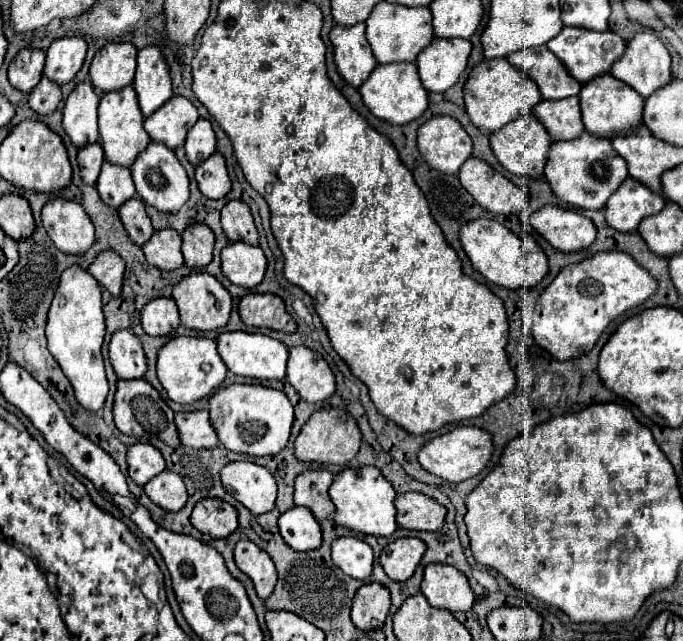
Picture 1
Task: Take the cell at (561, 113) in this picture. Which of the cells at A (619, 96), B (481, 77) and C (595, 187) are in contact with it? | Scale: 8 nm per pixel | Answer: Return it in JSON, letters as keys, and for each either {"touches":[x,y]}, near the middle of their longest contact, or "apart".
{"A":{"touches":[581,113]},"B":{"touches":[536,105]},"C":{"touches":[570,138]}}

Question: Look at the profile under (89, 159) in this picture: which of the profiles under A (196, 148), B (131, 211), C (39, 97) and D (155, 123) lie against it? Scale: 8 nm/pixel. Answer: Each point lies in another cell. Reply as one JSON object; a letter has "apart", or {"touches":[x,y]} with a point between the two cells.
{"A":"apart","B":"apart","C":"apart","D":"apart"}

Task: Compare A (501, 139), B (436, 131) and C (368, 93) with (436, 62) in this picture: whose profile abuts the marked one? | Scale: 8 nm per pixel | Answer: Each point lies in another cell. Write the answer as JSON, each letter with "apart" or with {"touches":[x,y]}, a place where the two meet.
{"A":"apart","B":"apart","C":{"touches":[419,77]}}

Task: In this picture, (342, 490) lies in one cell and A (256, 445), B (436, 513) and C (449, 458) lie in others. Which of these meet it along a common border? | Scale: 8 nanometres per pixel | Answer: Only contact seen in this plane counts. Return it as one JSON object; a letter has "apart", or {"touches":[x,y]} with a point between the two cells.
{"A":"apart","B":{"touches":[396,510]},"C":"apart"}

